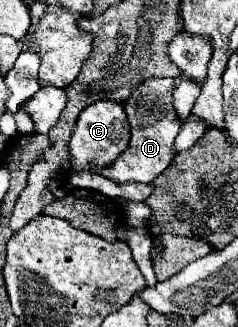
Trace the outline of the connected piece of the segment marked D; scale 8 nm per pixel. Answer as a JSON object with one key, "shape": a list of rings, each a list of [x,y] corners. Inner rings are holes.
{"shape":[[[154,77],[138,85],[130,99],[124,101],[124,109],[132,127],[132,137],[128,149],[108,168],[99,170],[92,165],[95,172],[116,181],[116,183],[152,183],[172,161],[172,143],[180,131],[180,123],[176,119],[176,111],[172,105],[172,89],[174,79],[170,77]]]}

